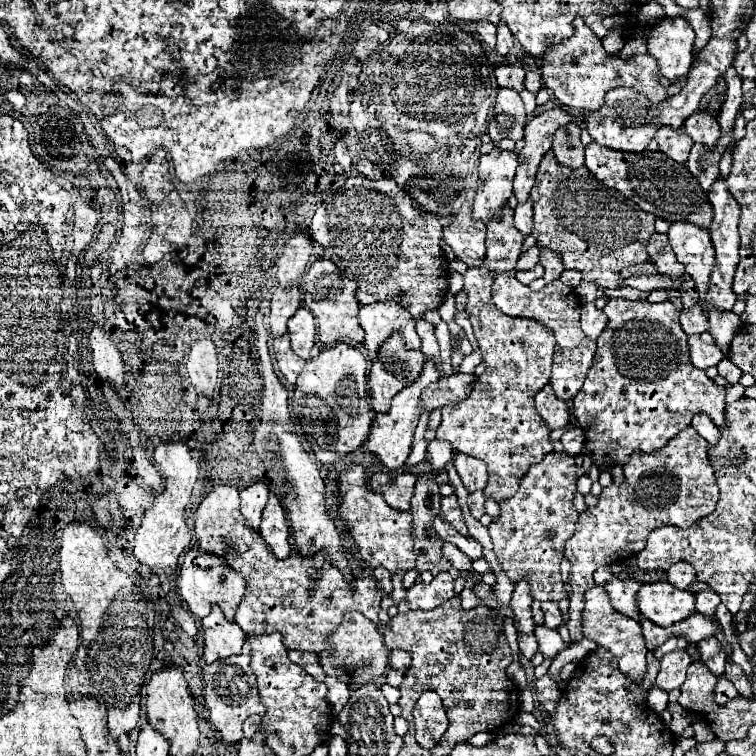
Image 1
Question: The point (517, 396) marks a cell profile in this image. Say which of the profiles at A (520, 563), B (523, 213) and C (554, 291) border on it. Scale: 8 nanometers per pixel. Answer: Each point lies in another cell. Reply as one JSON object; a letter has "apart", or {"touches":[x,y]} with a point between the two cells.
{"A":{"touches":[524,475]},"B":{"touches":[515,226]},"C":{"touches":[525,317]}}

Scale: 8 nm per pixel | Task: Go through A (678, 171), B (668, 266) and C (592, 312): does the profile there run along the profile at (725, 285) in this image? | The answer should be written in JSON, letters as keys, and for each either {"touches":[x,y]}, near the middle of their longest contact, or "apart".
{"A":{"touches":[711,209]},"B":"apart","C":"apart"}

